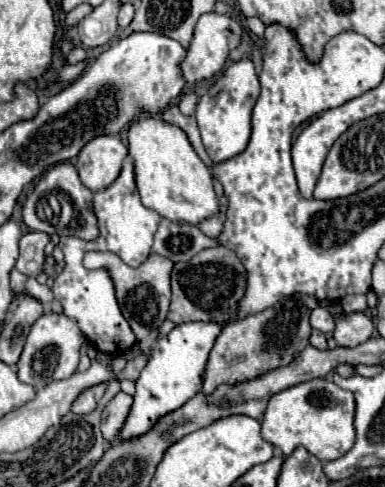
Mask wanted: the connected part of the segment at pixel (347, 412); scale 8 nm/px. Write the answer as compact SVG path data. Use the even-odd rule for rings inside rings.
M314 378L274 394L268 400L260 424L264 440L284 456L296 446L304 446L318 460L330 462L354 446L354 394L336 386L330 378Z

